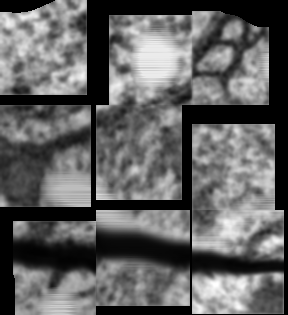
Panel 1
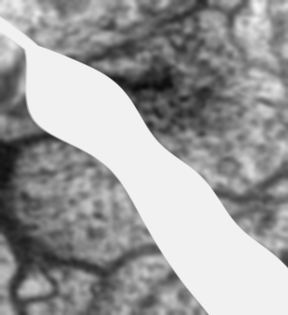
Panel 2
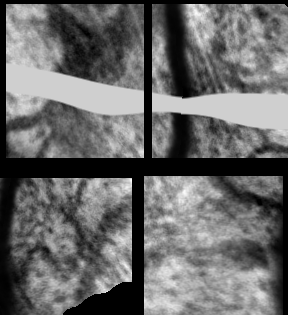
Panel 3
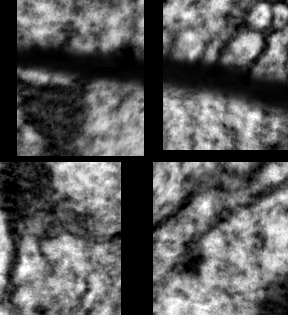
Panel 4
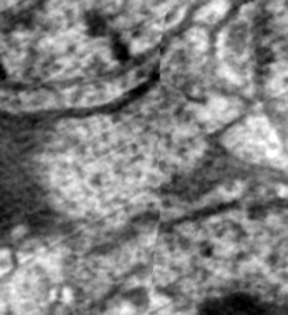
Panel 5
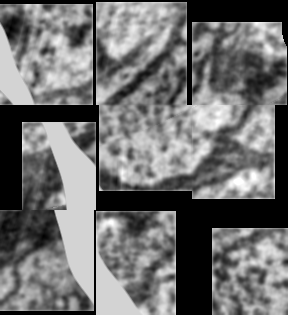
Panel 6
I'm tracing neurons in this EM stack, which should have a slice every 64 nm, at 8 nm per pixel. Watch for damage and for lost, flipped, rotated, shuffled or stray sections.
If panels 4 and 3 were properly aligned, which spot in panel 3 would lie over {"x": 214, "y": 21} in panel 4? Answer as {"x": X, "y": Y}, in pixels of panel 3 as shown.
{"x": 279, "y": 67}

